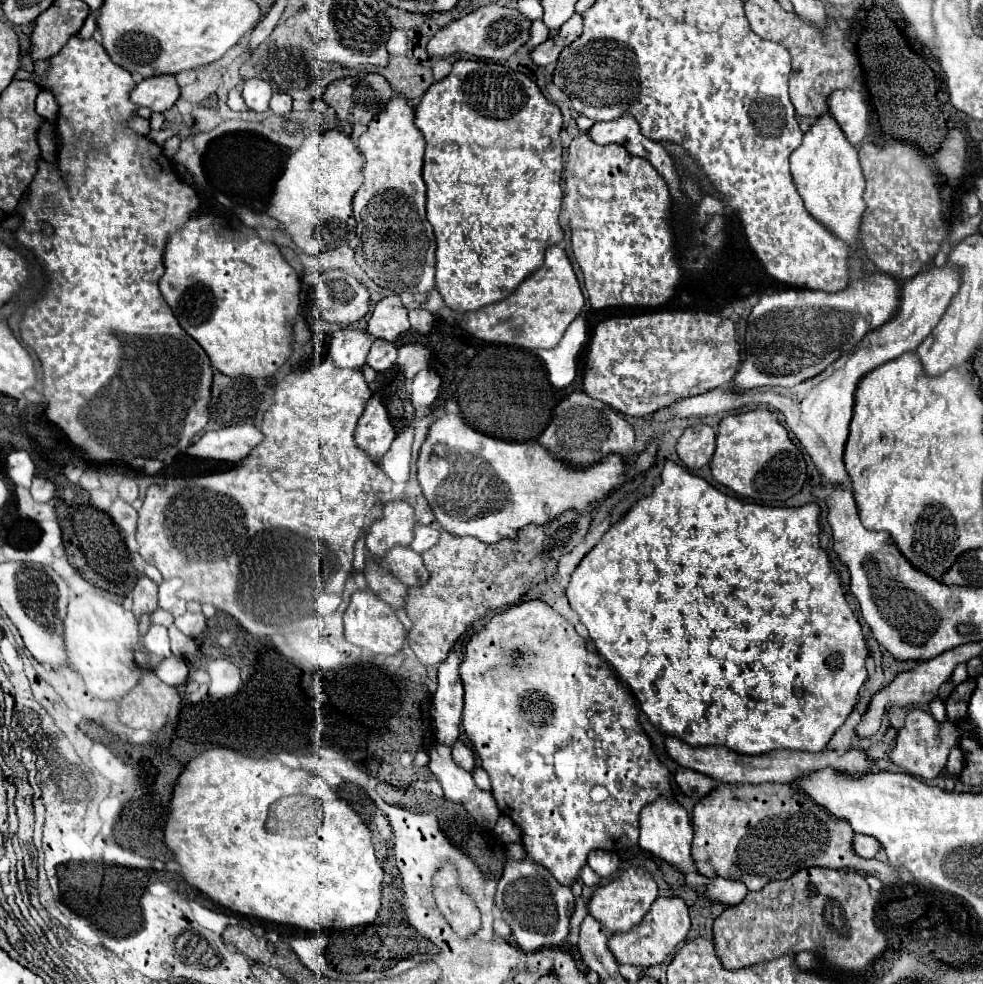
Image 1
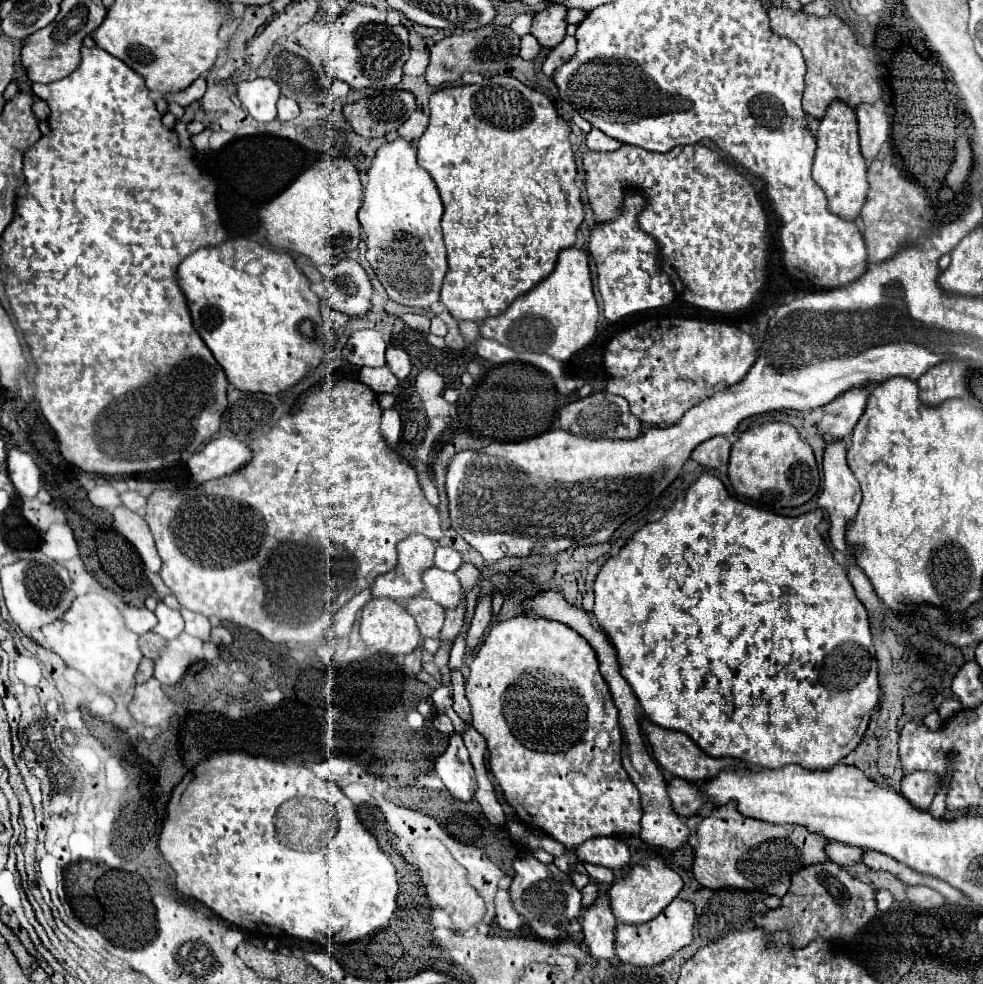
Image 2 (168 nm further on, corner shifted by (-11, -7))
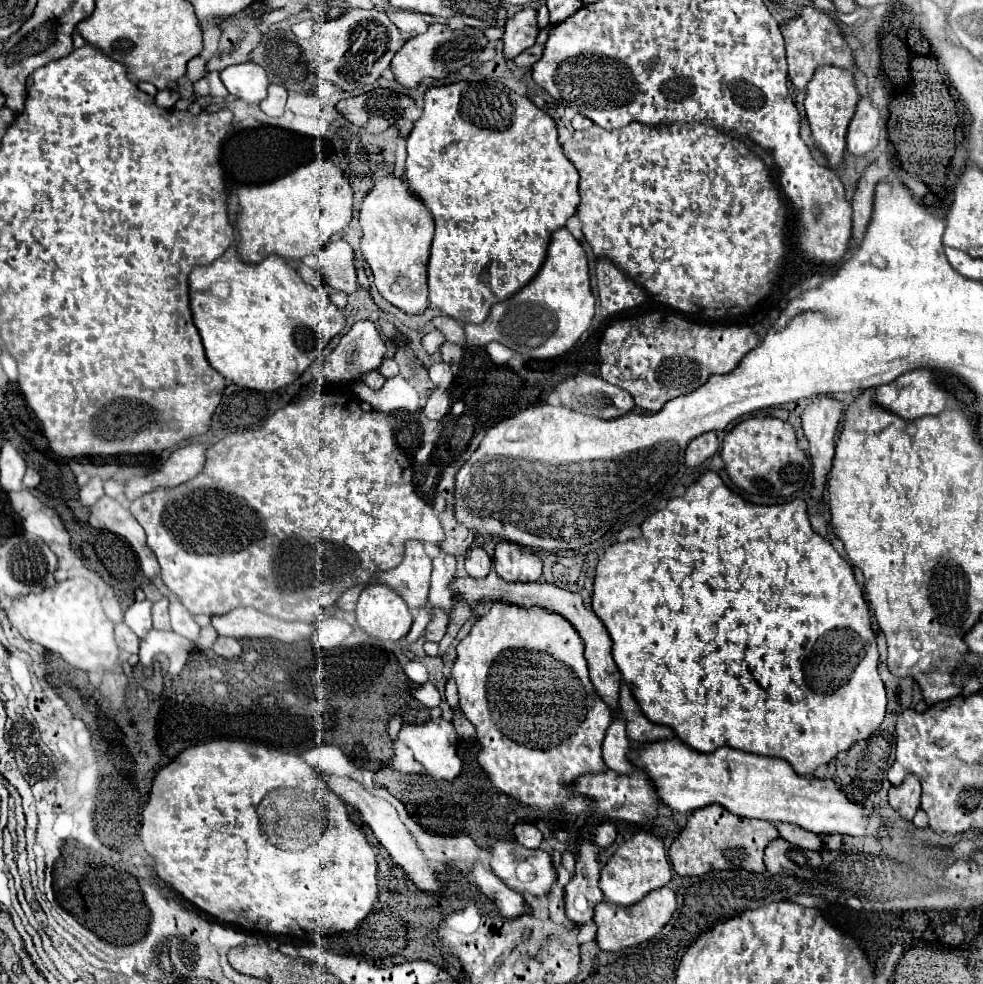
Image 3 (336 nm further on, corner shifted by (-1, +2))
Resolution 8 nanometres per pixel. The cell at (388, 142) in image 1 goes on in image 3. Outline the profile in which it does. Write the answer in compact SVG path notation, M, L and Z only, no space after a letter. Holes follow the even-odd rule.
M380 162L372 172L372 190L366 194L358 220L362 226L360 250L374 272L378 292L408 314L422 314L428 308L426 266L434 238L434 218L426 204L410 190L404 176L396 176L392 166Z

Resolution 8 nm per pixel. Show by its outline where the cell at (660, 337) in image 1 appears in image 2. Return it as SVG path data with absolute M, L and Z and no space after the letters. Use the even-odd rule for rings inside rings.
M684 317L648 321L644 325L626 329L610 339L603 353L603 367L605 373L608 373L606 391L612 395L622 395L630 403L632 415L652 425L674 425L690 407L698 405L716 391L742 381L758 357L754 339L735 323Z

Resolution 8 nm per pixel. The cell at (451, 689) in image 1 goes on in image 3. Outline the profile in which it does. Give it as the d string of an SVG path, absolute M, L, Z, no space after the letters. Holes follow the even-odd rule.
M472 546L470 552L468 552L468 560L466 560L466 570L468 574L474 578L474 580L482 580L488 576L492 568L492 560L490 556L486 554L484 548L480 546Z

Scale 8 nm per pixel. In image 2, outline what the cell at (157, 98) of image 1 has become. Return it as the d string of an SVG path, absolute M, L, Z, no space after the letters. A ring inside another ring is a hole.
M198 77L190 87L186 87L182 93L176 93L176 95L166 97L166 101L176 101L176 103L180 103L182 107L186 107L186 105L190 105L192 101L198 101L204 93L206 93L206 79L204 79L204 77Z

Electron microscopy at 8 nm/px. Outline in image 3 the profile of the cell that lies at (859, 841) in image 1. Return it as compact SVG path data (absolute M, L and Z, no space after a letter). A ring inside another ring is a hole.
M776 824L776 828L784 840L788 840L800 848L806 848L806 850L822 850L824 848L822 838L804 828L798 828L792 824Z

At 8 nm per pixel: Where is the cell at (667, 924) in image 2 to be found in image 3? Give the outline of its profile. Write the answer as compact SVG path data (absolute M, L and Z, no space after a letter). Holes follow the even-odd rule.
M668 886L650 892L644 900L640 900L640 904L632 904L632 908L616 908L616 904L600 902L600 906L596 906L594 910L594 922L598 926L596 942L604 952L618 952L624 948L638 946L660 934L662 928L670 922L674 910L676 910L676 894Z

